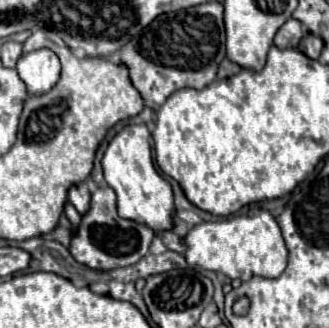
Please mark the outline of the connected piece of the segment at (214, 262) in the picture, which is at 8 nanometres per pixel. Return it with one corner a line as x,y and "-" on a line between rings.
265,209
234,214
215,221
202,222
194,226
184,238
188,246
186,260
190,266
200,266
228,278
250,280
252,276
278,278
288,266
288,250
276,218

